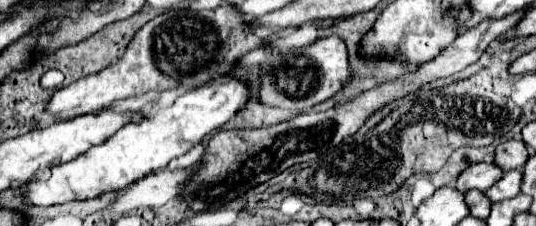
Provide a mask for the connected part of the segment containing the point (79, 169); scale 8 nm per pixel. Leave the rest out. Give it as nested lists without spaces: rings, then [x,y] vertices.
[[[228,77],[224,83],[210,83],[180,95],[172,107],[160,109],[154,117],[140,123],[124,125],[102,145],[90,147],[84,155],[52,167],[48,181],[28,181],[26,203],[30,205],[56,205],[72,199],[92,199],[106,191],[118,191],[144,175],[166,167],[172,159],[184,155],[202,141],[204,135],[220,129],[250,101],[252,89],[244,79]]]

